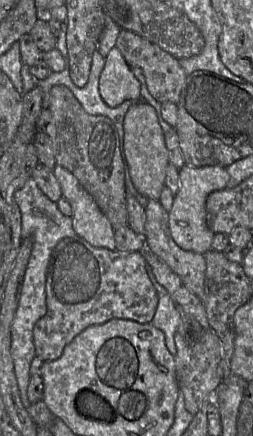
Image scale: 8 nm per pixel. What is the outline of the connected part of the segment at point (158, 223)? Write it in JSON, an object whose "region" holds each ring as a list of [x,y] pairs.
{"region":[[[148,200],[143,240],[148,252],[160,258],[200,300],[204,293],[206,261],[203,254],[185,251],[172,239],[168,212],[159,200]]]}

